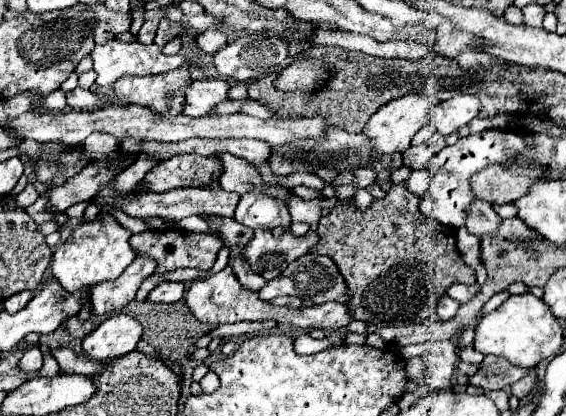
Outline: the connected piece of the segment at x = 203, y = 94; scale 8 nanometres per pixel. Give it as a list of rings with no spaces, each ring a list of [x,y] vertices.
[[[208,79],[208,81],[192,81],[190,87],[186,87],[186,103],[184,103],[184,115],[188,117],[204,117],[210,113],[214,105],[228,99],[230,85],[220,79]]]

